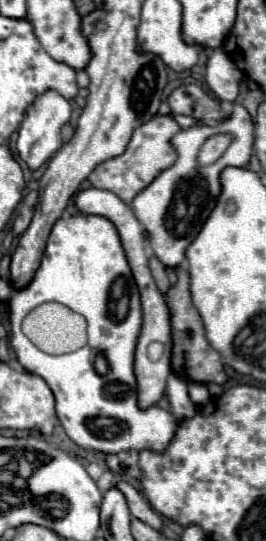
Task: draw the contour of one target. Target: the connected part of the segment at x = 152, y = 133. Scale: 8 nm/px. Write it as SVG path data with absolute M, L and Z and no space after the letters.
M156 113L150 121L146 121L134 129L126 151L118 157L112 157L112 159L100 163L88 175L88 181L92 183L92 187L108 189L108 191L116 193L124 203L130 203L136 197L136 193L140 193L146 185L150 185L150 181L154 181L154 177L158 173L162 173L176 161L176 151L174 151L170 139L178 131L180 131L180 125L174 121L174 115Z

